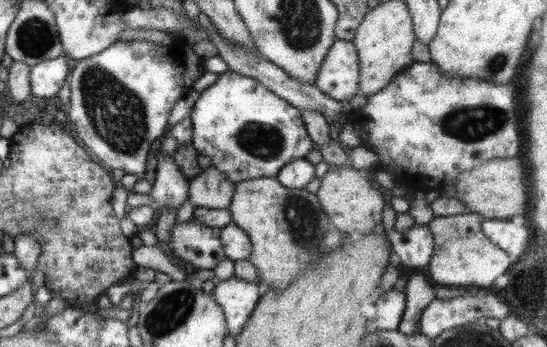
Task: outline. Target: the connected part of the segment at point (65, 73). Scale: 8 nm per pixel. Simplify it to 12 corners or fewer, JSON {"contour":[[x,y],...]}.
{"contour":[[62,55],[29,67],[32,95],[54,97],[73,62]]}

